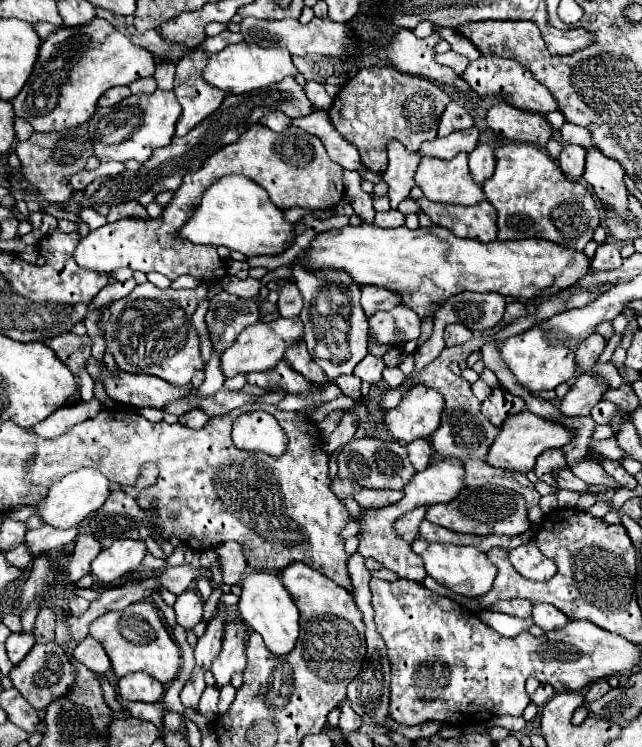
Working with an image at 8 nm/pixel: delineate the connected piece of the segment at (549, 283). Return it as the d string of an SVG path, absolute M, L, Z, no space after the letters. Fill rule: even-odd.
M361 224L361 226L345 226L341 230L329 230L319 234L311 248L307 250L301 264L319 270L319 268L341 268L351 274L351 278L365 286L383 286L391 292L397 292L405 306L413 308L421 318L427 318L435 314L435 310L453 294L473 290L473 292L497 292L511 298L545 298L553 296L561 290L571 288L577 280L581 280L589 272L589 258L573 248L561 248L553 242L539 240L539 238L527 238L527 240L509 240L509 242L479 242L469 238L457 238L453 232L441 226L431 228L417 228L411 230L407 226L401 228L377 228L375 224Z

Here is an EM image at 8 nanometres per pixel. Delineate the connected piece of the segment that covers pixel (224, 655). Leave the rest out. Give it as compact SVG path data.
M237 618L225 624L225 634L221 642L221 652L217 660L211 664L211 672L217 684L229 684L235 672L243 672L247 666L245 658L245 640L247 640L247 624Z

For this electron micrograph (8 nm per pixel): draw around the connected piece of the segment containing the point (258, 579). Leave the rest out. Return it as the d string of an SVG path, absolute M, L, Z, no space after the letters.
M253 572L241 582L241 600L239 600L239 612L241 618L263 636L265 646L275 656L285 656L295 648L295 642L299 638L299 612L293 604L289 592L283 588L279 578L269 572Z

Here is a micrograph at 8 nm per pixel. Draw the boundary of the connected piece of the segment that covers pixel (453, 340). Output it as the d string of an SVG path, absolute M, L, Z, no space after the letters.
M449 324L445 328L445 348L451 348L451 346L457 346L457 344L465 344L473 338L473 334L463 326L463 324Z

